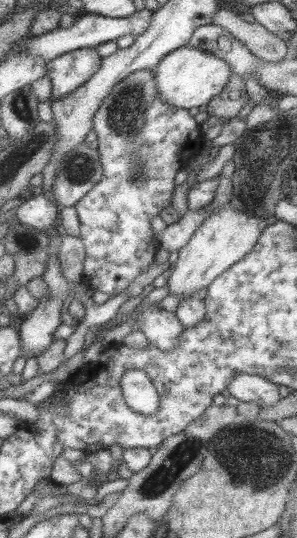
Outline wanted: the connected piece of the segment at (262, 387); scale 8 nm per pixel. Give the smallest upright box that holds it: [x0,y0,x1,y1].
[226,373,280,408]

